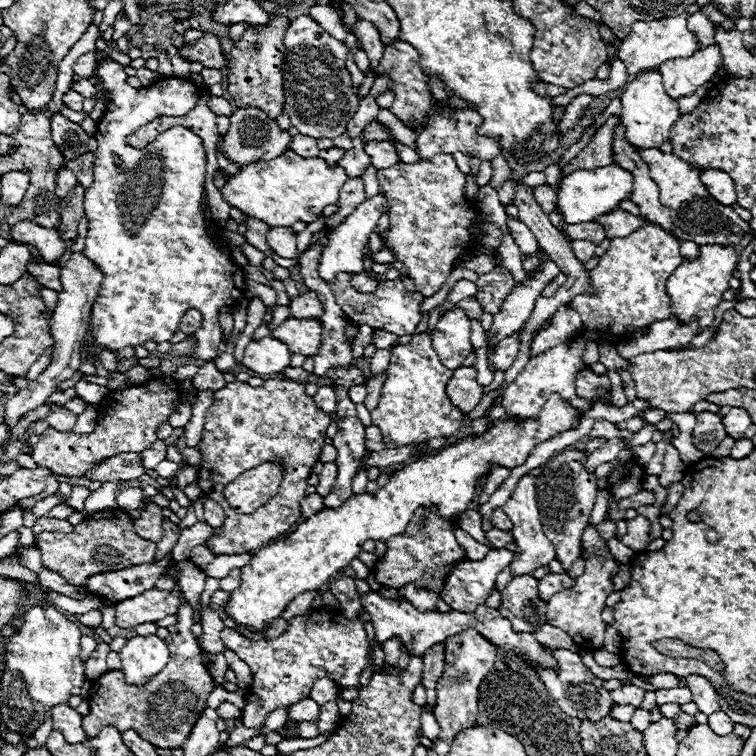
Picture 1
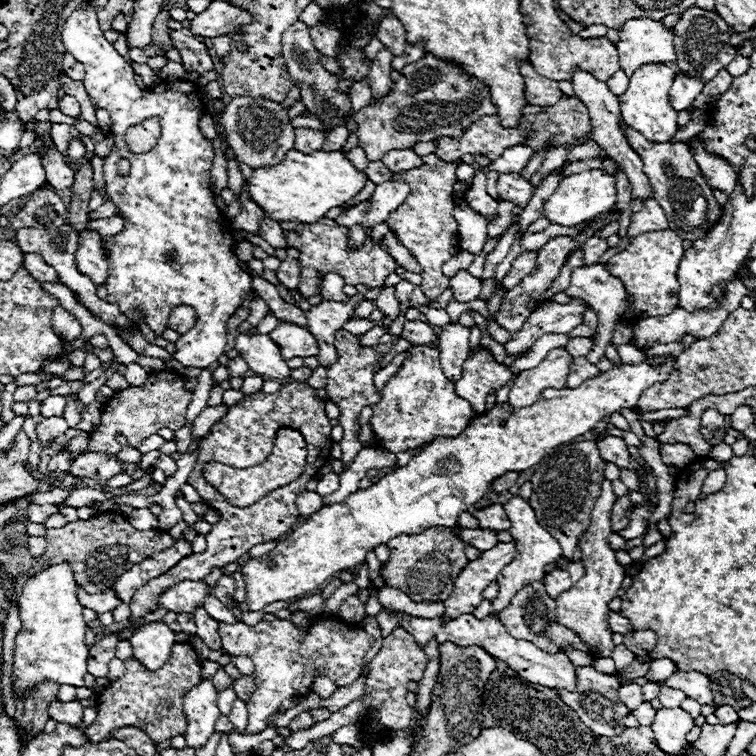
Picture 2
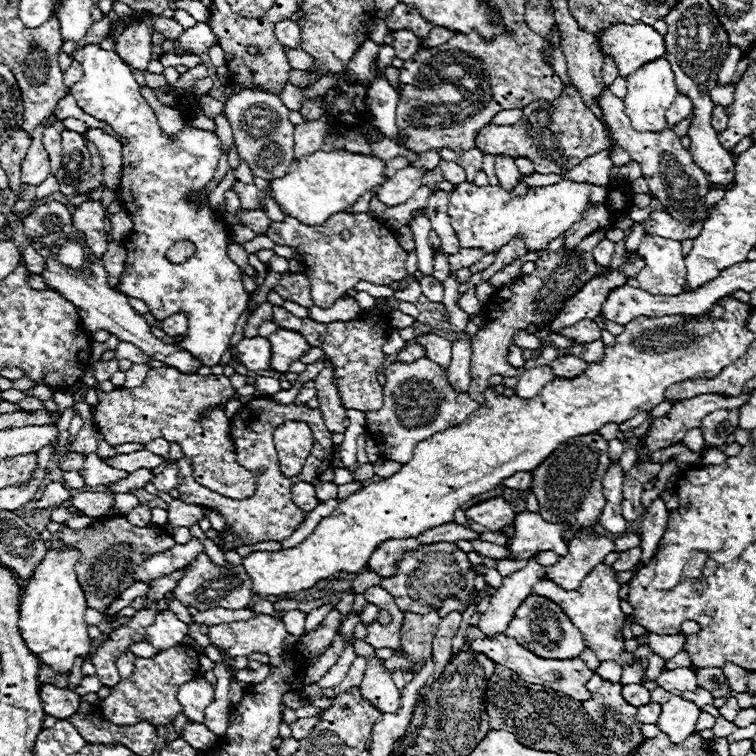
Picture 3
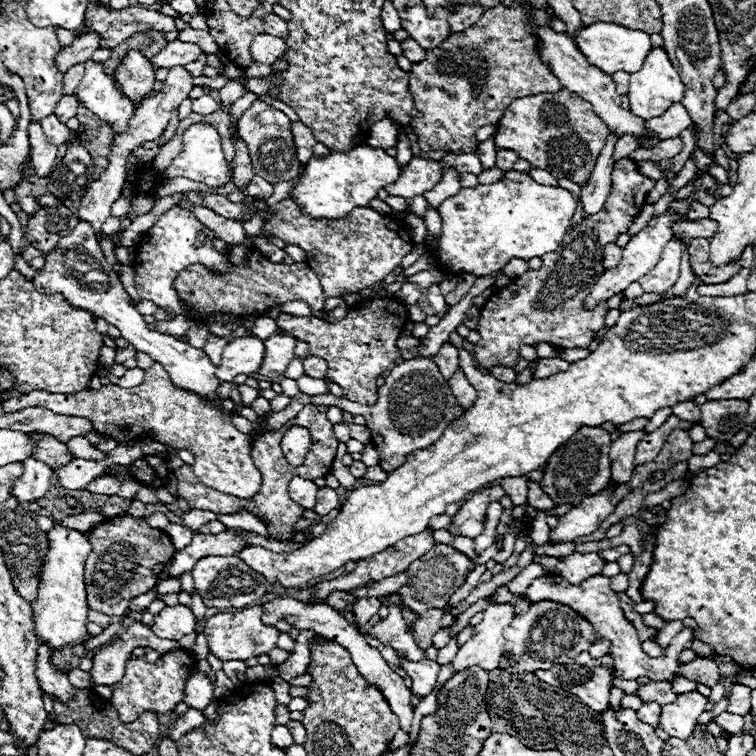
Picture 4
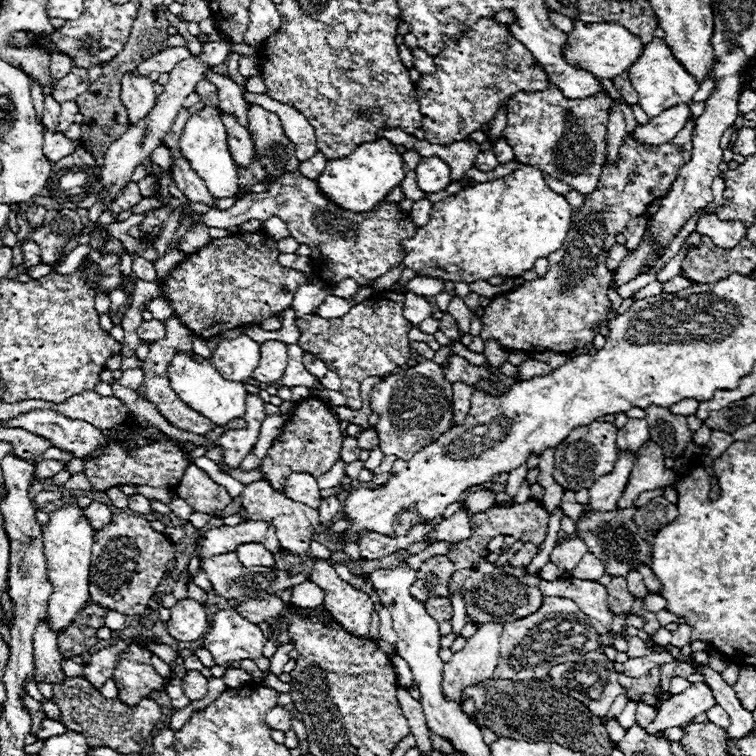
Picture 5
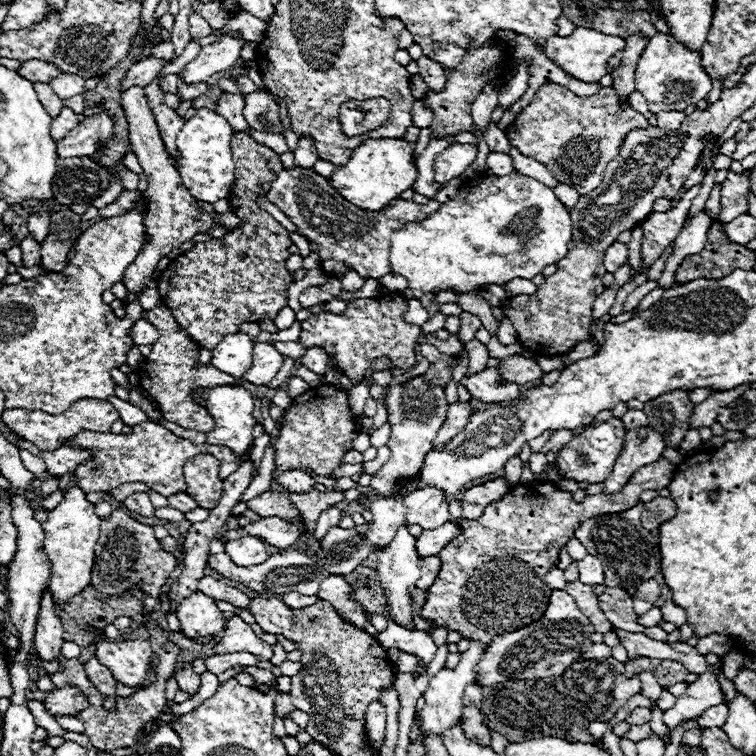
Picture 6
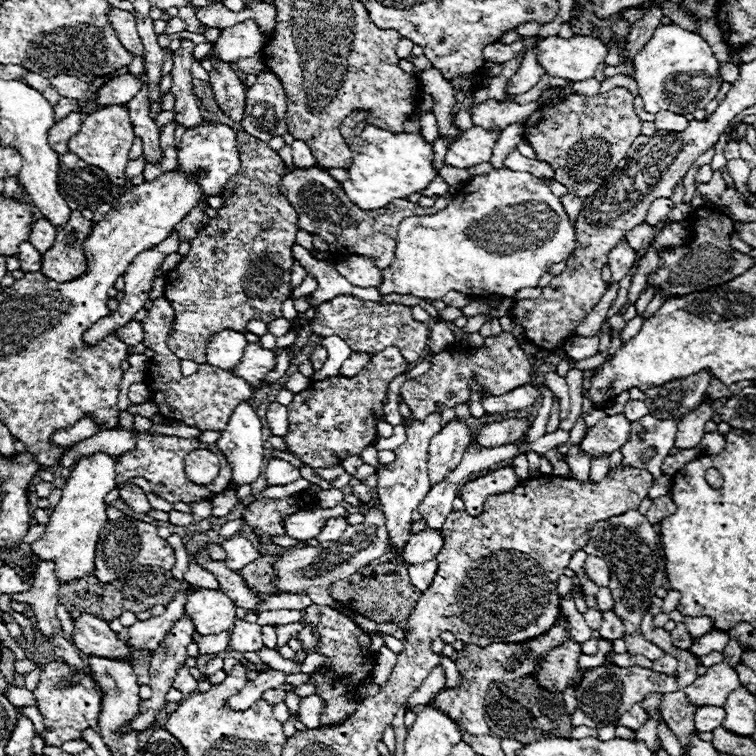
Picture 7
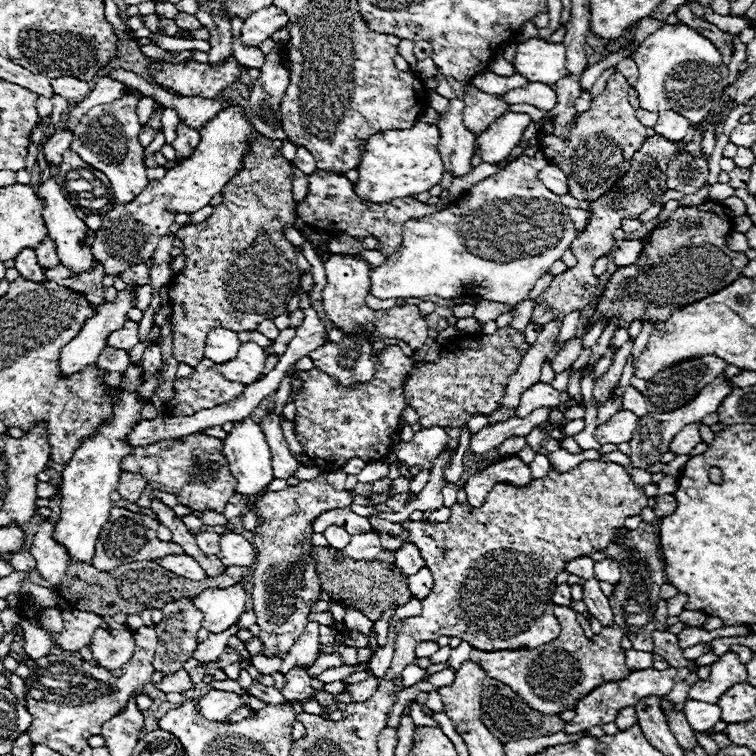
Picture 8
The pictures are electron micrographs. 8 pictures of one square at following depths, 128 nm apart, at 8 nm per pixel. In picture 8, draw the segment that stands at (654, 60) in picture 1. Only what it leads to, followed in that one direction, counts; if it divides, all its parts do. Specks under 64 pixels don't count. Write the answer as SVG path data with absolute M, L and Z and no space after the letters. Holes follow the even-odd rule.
M540 38L518 42L516 56L512 60L516 72L528 82L556 84L558 78L566 76L566 48L564 44L548 44Z

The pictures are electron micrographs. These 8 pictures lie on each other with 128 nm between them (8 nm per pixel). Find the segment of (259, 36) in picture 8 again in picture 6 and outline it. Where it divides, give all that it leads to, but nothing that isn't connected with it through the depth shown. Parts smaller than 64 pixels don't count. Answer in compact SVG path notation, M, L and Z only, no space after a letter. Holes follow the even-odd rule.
M218 32L218 40L214 44L202 46L200 54L186 64L182 70L182 78L192 84L192 82L206 82L212 74L218 74L220 70L232 68L240 60L240 52L246 40L234 38L230 34Z

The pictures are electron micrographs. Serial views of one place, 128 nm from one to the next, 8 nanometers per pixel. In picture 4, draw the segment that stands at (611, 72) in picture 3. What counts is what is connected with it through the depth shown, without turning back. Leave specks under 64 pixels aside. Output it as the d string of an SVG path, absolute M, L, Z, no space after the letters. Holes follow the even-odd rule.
M616 72L616 74L612 74L612 80L614 80L616 90L618 90L620 94L628 94L628 86L630 86L630 74L626 74L626 72Z

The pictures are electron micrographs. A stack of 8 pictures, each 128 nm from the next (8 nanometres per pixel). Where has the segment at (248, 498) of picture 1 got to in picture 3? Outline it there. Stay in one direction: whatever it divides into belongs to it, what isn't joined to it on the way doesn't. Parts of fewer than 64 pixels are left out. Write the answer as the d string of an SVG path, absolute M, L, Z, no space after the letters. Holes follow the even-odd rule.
M150 368L144 384L138 388L116 388L112 392L96 390L98 404L92 410L92 416L94 416L94 422L100 430L100 434L104 436L104 440L112 446L124 444L124 442L146 444L154 438L164 438L168 442L176 442L178 446L182 446L186 458L190 458L192 476L198 484L206 486L212 492L218 492L226 498L242 500L242 498L254 496L256 478L250 470L246 470L244 466L240 466L236 462L236 450L234 450L230 435L230 418L224 414L224 410L216 408L218 404L226 404L234 396L234 392L236 390L232 388L230 380L224 375L187 375L176 372L174 368ZM206 410L210 410L210 414L206 418L202 418L202 412L206 412ZM286 422L274 432L274 445L279 455L280 471L285 476L295 476L302 470L314 436L308 424L304 422Z

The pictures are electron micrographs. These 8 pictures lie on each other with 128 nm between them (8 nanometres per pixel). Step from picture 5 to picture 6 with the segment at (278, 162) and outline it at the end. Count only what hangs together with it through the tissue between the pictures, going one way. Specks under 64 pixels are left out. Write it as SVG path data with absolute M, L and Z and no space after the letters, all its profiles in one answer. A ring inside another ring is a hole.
M256 90L252 94L246 94L244 120L250 128L264 134L282 134L280 106L268 90Z

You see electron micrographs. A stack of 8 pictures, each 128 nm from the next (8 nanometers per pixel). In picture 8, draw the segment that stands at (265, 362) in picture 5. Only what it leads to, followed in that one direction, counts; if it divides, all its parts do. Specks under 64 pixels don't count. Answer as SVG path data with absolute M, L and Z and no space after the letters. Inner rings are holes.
M244 342L240 344L240 350L234 360L216 366L226 380L252 384L258 378L258 374L264 370L264 362L266 362L264 348L260 348L254 342Z

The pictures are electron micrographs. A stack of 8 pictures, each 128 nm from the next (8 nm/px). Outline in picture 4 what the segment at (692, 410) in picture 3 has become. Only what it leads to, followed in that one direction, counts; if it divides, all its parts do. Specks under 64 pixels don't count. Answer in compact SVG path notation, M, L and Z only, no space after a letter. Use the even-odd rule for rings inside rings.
M672 414L660 428L656 428L656 430L650 432L650 434L646 434L646 436L638 442L634 466L642 466L644 462L652 462L652 460L658 456L664 440L666 440L668 432L672 432L672 428L690 428L690 424L678 420L678 418Z

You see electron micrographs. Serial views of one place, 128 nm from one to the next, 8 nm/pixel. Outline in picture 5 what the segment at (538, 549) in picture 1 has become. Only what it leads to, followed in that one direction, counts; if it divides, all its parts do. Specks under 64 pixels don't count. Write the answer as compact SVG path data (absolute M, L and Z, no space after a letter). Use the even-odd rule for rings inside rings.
M486 624L484 628L478 628L478 632L468 638L466 646L452 656L450 662L442 666L442 694L446 700L460 702L462 692L466 686L476 686L488 680L498 664L498 652L500 652L500 642L498 636L502 632L502 624Z

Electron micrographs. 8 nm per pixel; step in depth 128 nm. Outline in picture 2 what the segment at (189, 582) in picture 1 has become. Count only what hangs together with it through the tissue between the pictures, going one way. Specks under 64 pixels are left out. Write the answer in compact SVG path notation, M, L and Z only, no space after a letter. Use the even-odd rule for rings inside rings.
M196 608L194 618L196 618L196 628L198 628L196 634L202 636L202 642L210 650L222 650L222 642L218 636L218 622L214 618L210 618L206 614L206 610L202 610L202 608Z

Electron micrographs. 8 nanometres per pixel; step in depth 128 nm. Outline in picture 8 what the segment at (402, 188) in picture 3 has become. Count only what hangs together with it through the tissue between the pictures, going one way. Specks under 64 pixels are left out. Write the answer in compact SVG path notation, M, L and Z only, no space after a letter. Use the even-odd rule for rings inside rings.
M508 112L490 124L488 130L484 130L476 140L476 146L480 146L482 152L482 160L490 164L504 160L518 144L530 122L532 118L528 114Z

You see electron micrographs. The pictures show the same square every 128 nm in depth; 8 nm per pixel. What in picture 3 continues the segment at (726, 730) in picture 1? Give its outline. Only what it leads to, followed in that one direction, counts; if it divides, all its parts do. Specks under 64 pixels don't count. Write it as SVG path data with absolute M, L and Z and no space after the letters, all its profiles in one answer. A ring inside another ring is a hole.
M728 698L726 704L720 708L720 714L726 718L726 720L734 720L734 716L740 712L742 708L738 706L738 700L736 698Z

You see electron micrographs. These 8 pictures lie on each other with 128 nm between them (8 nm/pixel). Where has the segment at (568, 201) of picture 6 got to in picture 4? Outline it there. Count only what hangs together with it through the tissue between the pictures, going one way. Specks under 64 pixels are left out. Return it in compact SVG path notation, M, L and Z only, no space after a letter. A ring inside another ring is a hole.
M532 168L532 170L530 170L530 174L532 174L532 178L536 178L536 182L548 184L548 186L558 186L558 180L556 180L556 178L554 178L550 172L546 172L546 170Z

